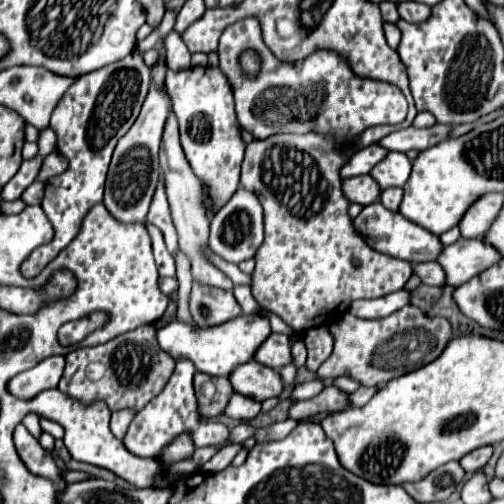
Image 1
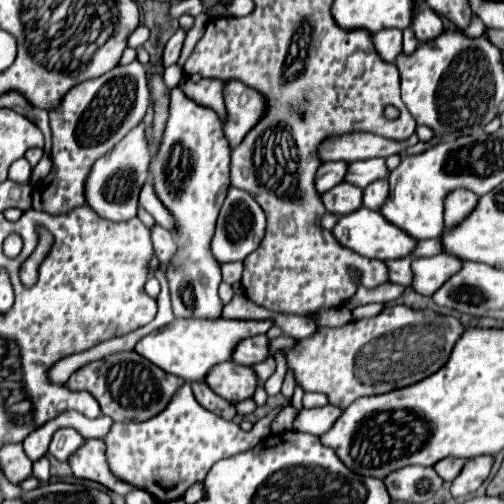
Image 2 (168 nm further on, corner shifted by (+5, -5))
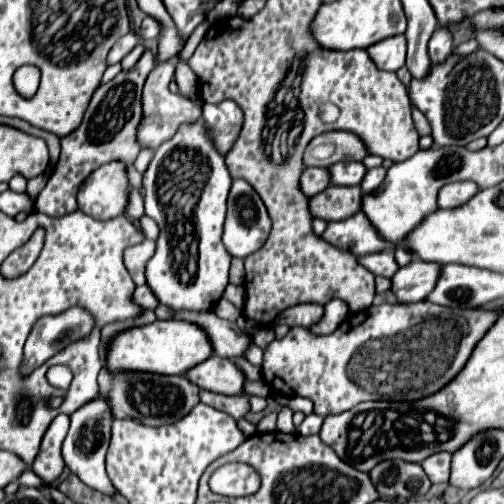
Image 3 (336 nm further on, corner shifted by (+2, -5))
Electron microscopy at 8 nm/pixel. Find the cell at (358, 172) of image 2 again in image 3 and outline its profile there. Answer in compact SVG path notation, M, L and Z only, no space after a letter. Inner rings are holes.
M340 162L340 164L332 164L328 172L330 172L330 184L358 186L366 174L366 168L362 162Z

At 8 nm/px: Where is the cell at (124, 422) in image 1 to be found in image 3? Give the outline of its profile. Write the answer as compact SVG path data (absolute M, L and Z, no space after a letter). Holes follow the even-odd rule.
M58 414L50 428L46 430L44 438L42 438L42 446L40 446L40 454L36 456L36 462L32 464L32 470L38 474L38 478L42 480L44 486L50 486L58 480L58 476L64 470L64 458L60 454L62 448L62 440L68 432L68 416L66 414Z

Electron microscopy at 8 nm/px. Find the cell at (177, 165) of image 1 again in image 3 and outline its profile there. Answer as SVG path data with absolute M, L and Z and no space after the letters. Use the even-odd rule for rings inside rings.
M221 298L217 302L216 306L214 307L214 312L220 318L230 322L235 322L242 314L239 309L237 309L233 304L230 304L230 302L224 298Z

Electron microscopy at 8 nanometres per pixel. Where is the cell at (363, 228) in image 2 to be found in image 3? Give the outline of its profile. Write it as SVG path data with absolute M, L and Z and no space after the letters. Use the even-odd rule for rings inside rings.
M356 212L356 216L350 216L348 220L328 222L322 238L340 250L352 252L354 256L394 248L394 244L384 242L378 232L372 230L372 224L368 218L364 218L364 212Z

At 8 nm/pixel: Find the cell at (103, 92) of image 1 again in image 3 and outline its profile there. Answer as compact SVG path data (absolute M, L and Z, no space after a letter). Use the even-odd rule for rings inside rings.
M146 50L132 70L120 72L114 80L110 80L108 84L102 84L94 92L82 124L72 134L62 138L60 160L50 176L46 188L40 192L40 196L36 200L38 212L48 214L48 216L66 216L66 214L78 210L78 206L76 206L78 188L96 168L100 168L112 160L120 160L124 164L134 164L134 160L140 152L140 146L136 140L136 128L142 118L142 98L140 96L142 96L142 86L152 68L154 68L154 54L150 50Z

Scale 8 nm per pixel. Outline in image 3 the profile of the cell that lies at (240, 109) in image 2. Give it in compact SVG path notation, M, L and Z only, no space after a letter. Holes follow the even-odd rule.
M224 100L220 104L204 104L202 118L204 118L204 130L212 140L214 148L220 154L226 154L242 128L240 108L236 108L232 100Z

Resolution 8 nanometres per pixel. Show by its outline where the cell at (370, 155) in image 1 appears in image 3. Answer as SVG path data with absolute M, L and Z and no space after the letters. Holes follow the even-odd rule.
M304 168L300 176L300 190L312 198L330 186L330 174L326 168Z

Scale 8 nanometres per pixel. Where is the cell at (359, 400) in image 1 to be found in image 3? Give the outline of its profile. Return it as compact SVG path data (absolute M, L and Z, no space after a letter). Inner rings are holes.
M310 414L310 416L306 416L306 420L296 428L298 430L298 434L304 434L304 436L312 436L312 434L318 434L318 430L320 430L320 426L322 426L322 416L318 416L318 414Z

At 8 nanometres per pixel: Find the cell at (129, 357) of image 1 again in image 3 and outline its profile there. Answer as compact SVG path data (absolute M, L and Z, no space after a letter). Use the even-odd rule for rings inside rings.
M102 368L102 372L98 374L98 384L100 394L110 400L114 418L130 418L146 426L174 424L176 420L182 420L200 402L200 388L196 388L184 376L160 376L142 372L110 374L106 368Z

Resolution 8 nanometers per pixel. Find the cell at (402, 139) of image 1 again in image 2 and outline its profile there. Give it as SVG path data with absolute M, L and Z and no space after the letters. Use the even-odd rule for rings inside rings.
M355 132L355 134L345 134L337 138L325 140L321 144L321 160L331 162L331 160L345 160L345 162L357 162L357 160L369 160L369 158L387 158L391 154L399 154L407 150L409 146L415 146L419 140L413 134L411 140L389 140L381 138L377 134L365 134L365 132Z

